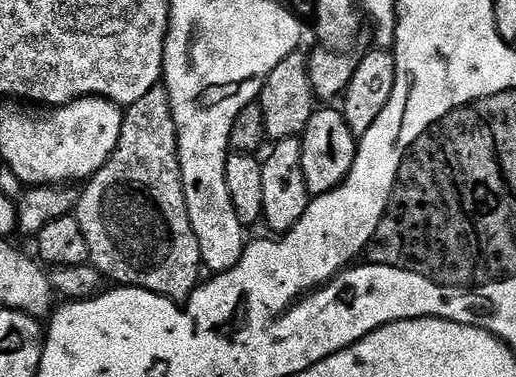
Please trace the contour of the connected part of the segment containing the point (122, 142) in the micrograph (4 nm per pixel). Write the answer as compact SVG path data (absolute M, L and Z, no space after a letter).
M156 86L149 90L142 98L137 98L137 102L126 105L123 113L123 125L121 126L121 138L117 142L115 152L107 159L105 166L97 170L90 180L86 181L85 187L79 192L79 202L75 205L73 213L76 222L81 226L81 234L85 234L85 242L89 242L90 263L108 281L114 282L119 286L128 288L144 288L146 292L152 292L158 296L165 296L168 300L176 302L186 301L187 297L199 287L201 277L199 272L203 268L203 259L201 258L201 246L197 242L197 234L193 234L193 226L189 222L189 210L185 202L185 190L183 189L183 179L181 178L181 162L179 161L179 139L175 133L175 123L171 113L171 103L166 87Z

